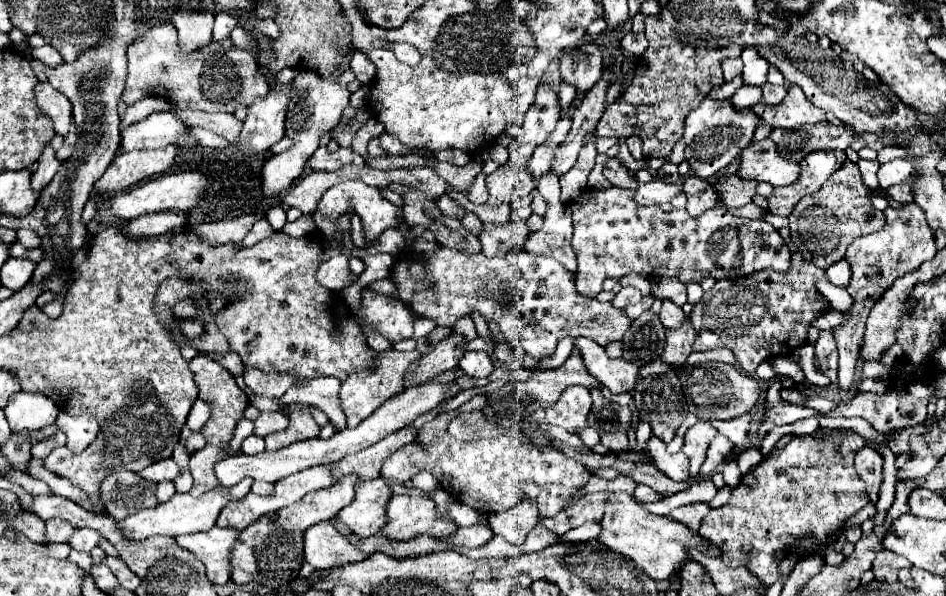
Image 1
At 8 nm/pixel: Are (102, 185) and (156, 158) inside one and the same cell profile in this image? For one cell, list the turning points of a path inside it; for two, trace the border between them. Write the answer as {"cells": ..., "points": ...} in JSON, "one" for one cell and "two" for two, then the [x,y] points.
{"cells":"one","points":[[129,168]]}

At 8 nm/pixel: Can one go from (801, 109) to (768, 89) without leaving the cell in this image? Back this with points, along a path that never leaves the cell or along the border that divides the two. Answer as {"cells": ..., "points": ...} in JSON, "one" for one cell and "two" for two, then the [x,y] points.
{"cells":"two","points":[[762,100],[767,105],[779,105],[779,103],[781,103],[781,101],[785,98],[786,86]]}

